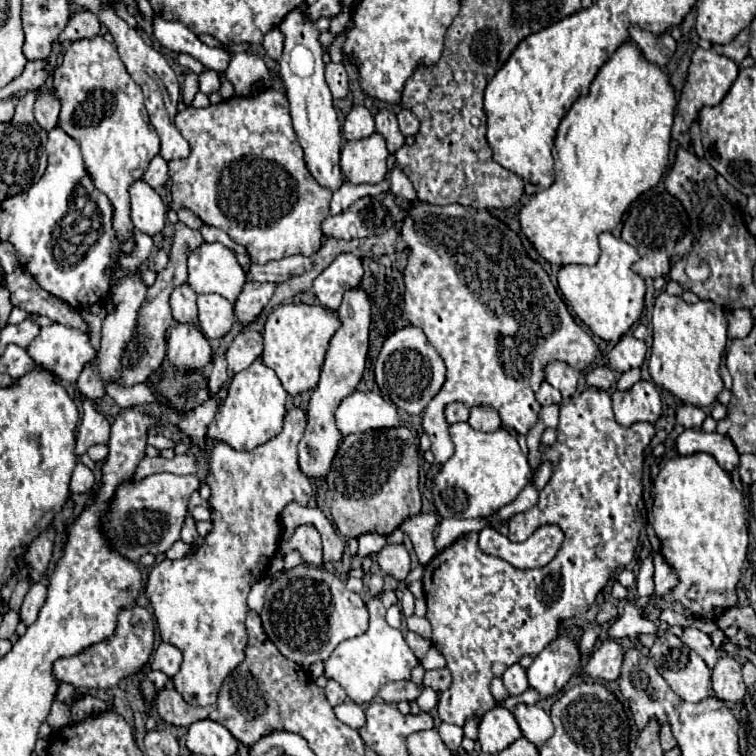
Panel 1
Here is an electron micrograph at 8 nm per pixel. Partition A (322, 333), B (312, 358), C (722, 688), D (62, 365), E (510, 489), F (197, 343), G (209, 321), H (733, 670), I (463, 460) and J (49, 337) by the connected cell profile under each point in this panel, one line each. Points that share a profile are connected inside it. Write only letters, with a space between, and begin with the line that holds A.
A B
C H
D J
E I
F
G

